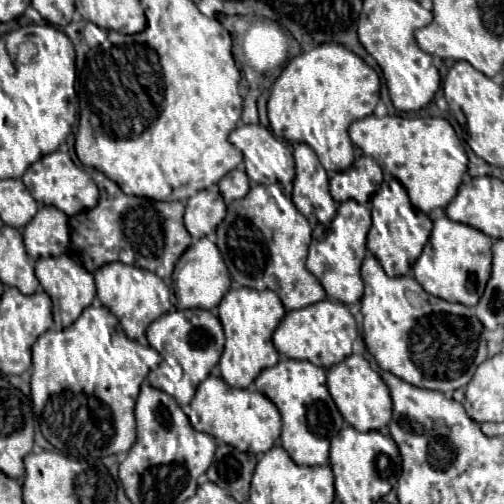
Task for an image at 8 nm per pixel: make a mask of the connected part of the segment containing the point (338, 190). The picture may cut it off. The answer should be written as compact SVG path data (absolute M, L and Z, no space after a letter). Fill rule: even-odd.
M361 156L359 160L353 162L351 168L337 172L329 180L329 190L335 202L357 200L365 204L379 190L381 182L383 182L381 166L373 158Z

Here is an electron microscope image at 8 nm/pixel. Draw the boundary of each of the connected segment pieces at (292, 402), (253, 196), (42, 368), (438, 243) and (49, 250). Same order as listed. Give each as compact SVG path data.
M281 358L275 366L265 368L257 376L255 386L281 412L281 418L283 418L281 446L289 452L293 462L303 466L327 464L329 440L333 434L337 434L343 428L343 418L327 392L325 370L307 360Z
M257 184L245 198L233 200L227 206L227 216L217 226L217 248L239 286L269 288L281 298L286 310L295 310L325 298L323 286L305 268L312 231L308 219L297 210L291 195L286 195L280 184Z
M97 291L96 297L93 300L90 306L87 306L83 312L81 312L81 316L69 326L69 328L65 328L63 330L47 330L43 336L39 336L37 338L37 342L33 344L33 368L31 368L31 400L33 400L33 410L35 410L35 416L37 416L37 420L39 420L39 426L41 426L41 432L43 432L43 436L59 450L59 452L63 452L63 454L69 454L69 456L75 456L75 458L101 458L101 456L111 456L111 454L119 454L119 452L127 452L131 446L133 446L133 442L135 442L135 414L133 414L133 408L135 408L135 400L137 400L137 394L139 394L139 386L141 386L141 382L145 380L145 376L149 374L149 370L153 368L153 366L157 366L159 362L161 362L161 356L157 354L157 350L151 348L149 342L147 344L149 346L141 346L139 342L135 342L135 340L129 340L127 338L127 334L121 330L121 324L117 322L117 318L107 310L107 306L103 306L103 302L97 298Z
M443 216L433 222L429 242L423 248L419 260L413 264L413 276L427 294L443 298L447 302L477 306L491 278L491 244L491 238L479 230Z
M43 206L23 230L23 242L31 258L59 256L69 248L67 214L55 206Z

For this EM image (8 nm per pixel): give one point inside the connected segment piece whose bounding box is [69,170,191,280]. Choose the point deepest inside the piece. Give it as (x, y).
(138, 231)

